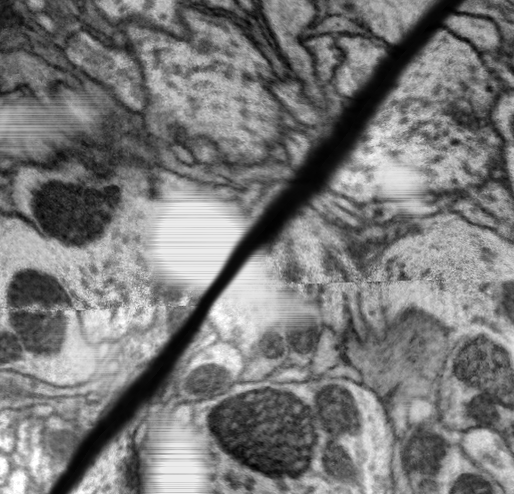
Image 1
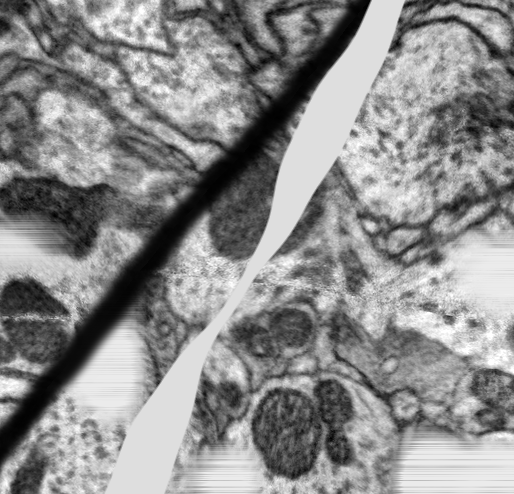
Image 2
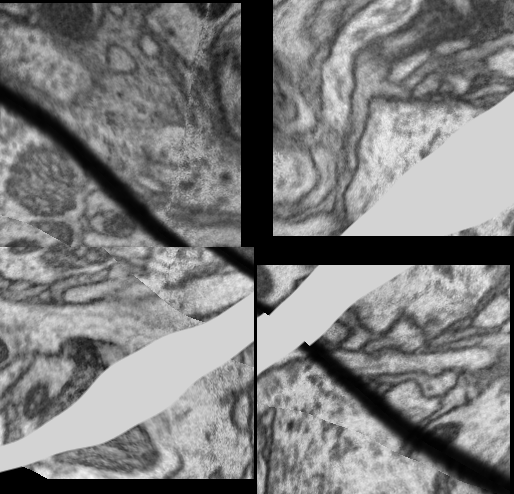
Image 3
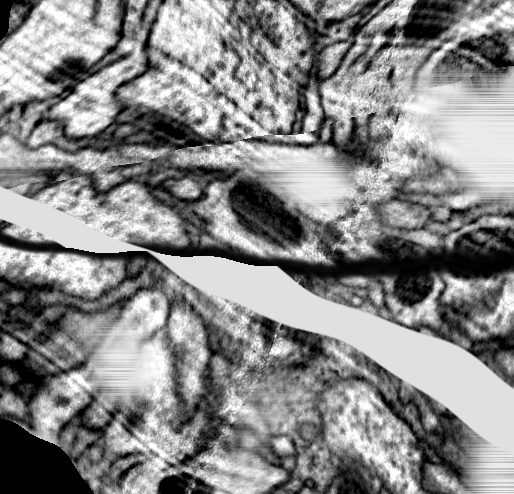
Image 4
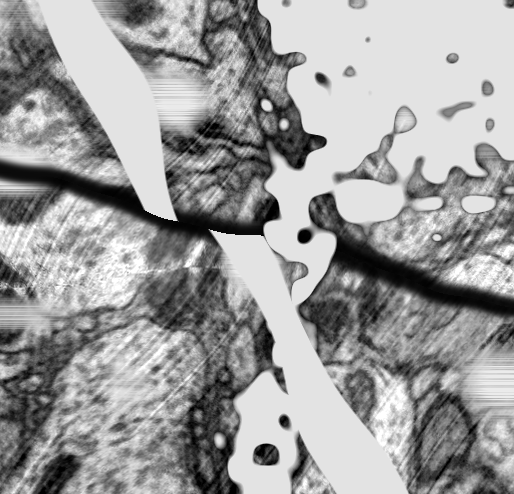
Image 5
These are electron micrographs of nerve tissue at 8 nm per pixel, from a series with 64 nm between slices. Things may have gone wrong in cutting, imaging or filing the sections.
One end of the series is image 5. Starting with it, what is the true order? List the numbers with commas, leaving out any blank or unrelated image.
5, 2, 1, 4, 3

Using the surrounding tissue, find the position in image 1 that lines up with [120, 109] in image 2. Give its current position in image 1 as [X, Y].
[133, 99]

